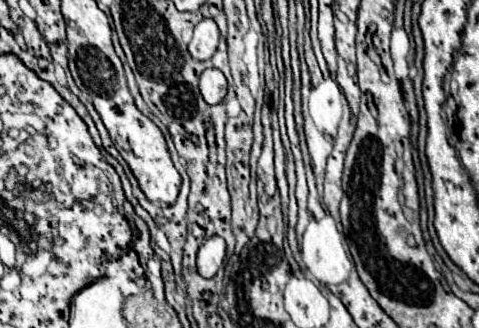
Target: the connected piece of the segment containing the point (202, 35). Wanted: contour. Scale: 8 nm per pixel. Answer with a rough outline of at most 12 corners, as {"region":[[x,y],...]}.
{"region":[[212,17],[194,27],[188,51],[206,61],[216,53],[220,31]]}

